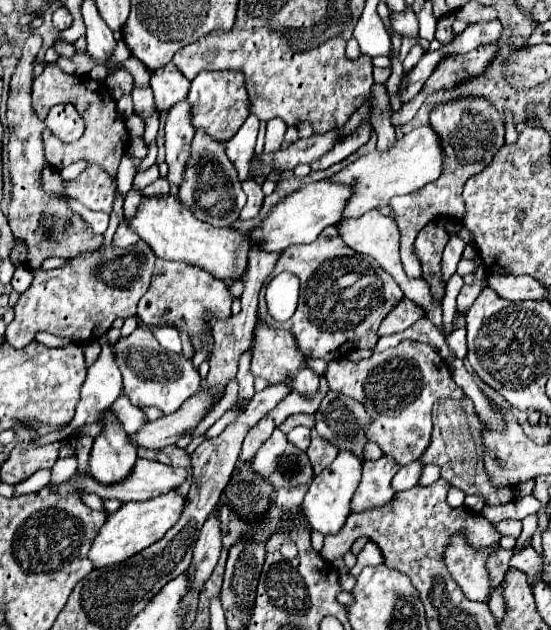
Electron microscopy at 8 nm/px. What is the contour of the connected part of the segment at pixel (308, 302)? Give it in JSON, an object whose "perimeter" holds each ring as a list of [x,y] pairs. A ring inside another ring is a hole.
{"perimeter":[[[338,225],[326,227],[318,235],[318,239],[310,245],[288,247],[280,255],[272,275],[266,281],[270,283],[270,279],[282,271],[292,271],[300,277],[300,303],[296,313],[288,321],[284,323],[274,321],[274,325],[290,331],[302,353],[310,353],[324,361],[334,361],[340,355],[340,351],[346,347],[352,347],[352,343],[358,349],[376,347],[380,323],[404,297],[398,283],[386,271],[382,271],[382,267],[378,267],[374,259],[370,259],[368,255],[356,253],[342,241],[342,237],[338,235]],[[346,273],[362,275],[362,299],[352,301],[354,311],[350,313],[344,313],[342,289],[346,287],[338,285],[336,281],[336,279],[342,279]]]}

